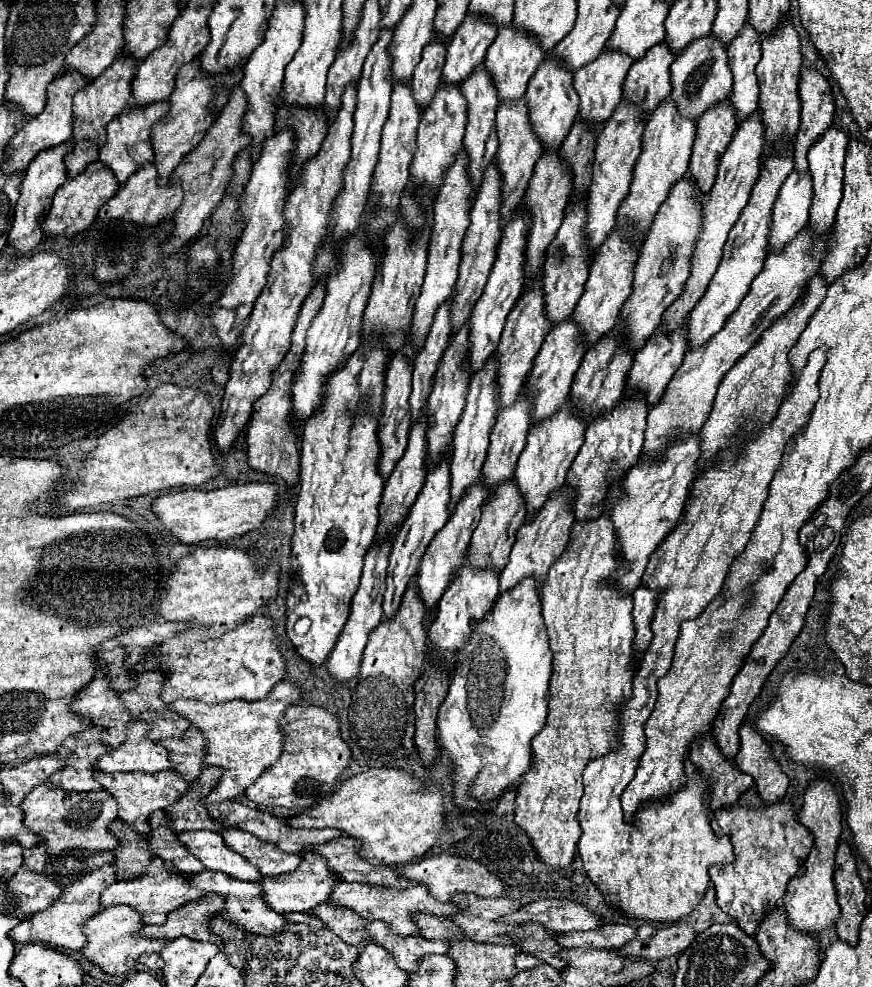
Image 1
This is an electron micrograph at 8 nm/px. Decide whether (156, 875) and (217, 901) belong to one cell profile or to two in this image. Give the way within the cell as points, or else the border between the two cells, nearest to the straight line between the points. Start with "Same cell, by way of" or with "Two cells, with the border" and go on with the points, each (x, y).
Two cells, with the border (146, 925), (164, 924), (170, 913), (181, 909), (181, 906), (185, 906), (187, 902), (203, 898), (203, 896), (206, 896), (206, 893)

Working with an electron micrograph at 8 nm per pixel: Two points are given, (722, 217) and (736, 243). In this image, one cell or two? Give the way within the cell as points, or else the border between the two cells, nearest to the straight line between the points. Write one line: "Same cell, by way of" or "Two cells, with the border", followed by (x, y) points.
Two cells, with the border (707, 289), (721, 261), (723, 248), (729, 232), (737, 223), (743, 208), (750, 202), (753, 186), (757, 183), (759, 177)

